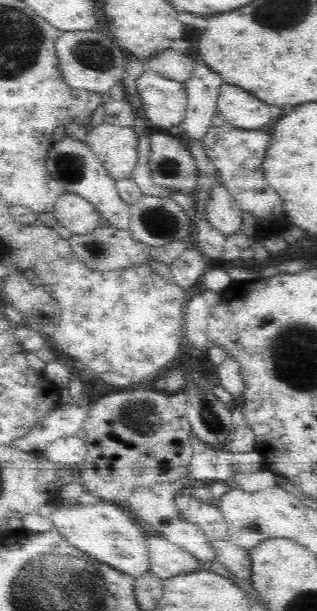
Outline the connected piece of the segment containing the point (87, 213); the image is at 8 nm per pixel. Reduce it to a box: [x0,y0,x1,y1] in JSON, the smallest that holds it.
[48,192,104,235]

